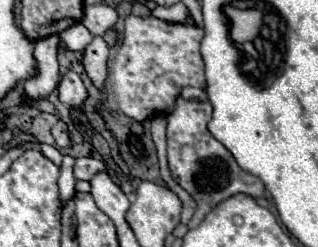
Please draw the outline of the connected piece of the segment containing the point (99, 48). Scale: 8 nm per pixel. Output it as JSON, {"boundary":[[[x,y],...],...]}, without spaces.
{"boundary":[[[94,36],[94,40],[84,50],[84,68],[96,88],[100,90],[106,78],[106,60],[108,60],[108,44],[102,36]]]}

